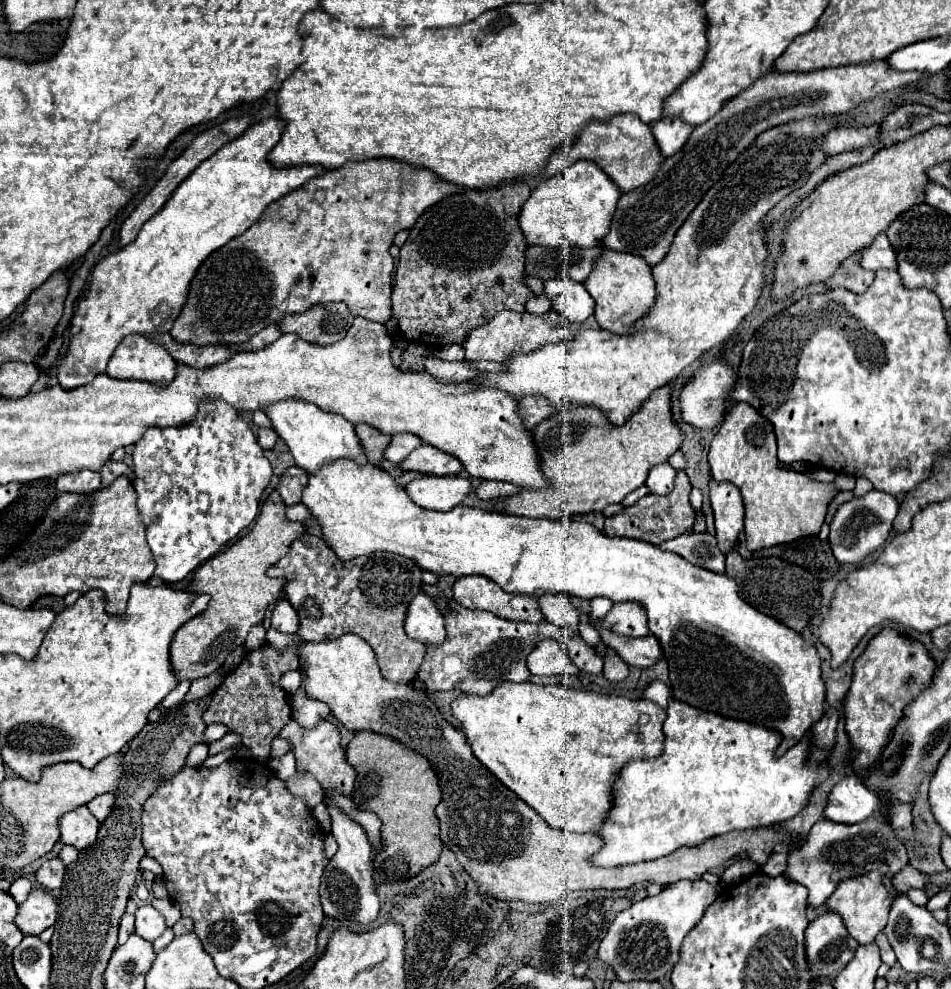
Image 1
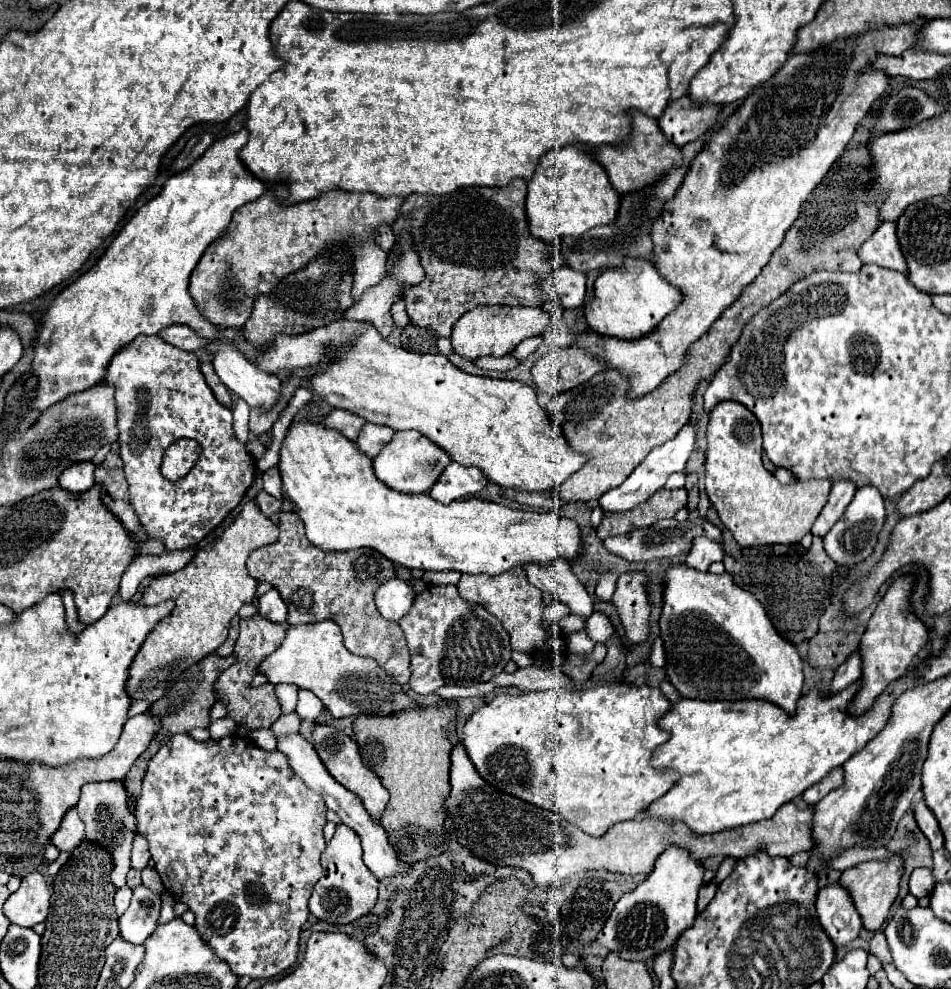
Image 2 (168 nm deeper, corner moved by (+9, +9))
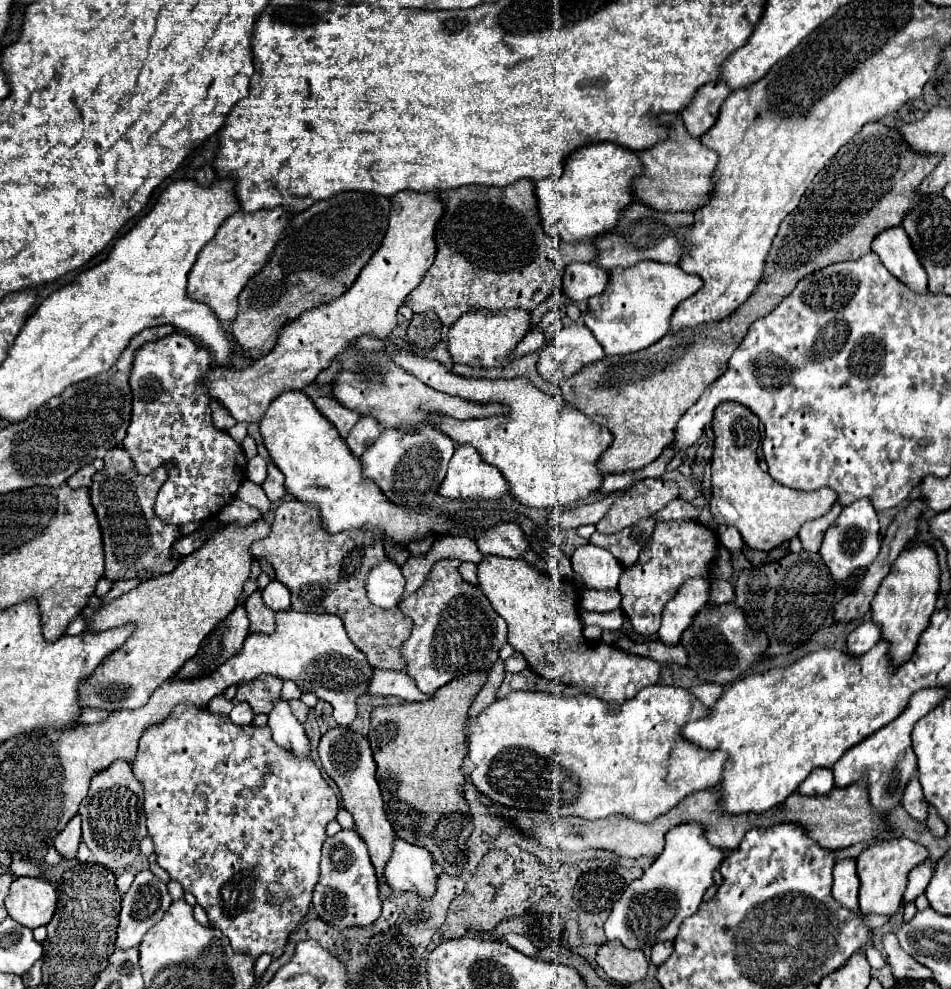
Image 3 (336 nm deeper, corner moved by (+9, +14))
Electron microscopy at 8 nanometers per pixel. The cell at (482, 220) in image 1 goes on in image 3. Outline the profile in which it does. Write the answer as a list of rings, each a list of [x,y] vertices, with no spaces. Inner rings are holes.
[[[517,180],[515,184],[505,188],[463,186],[457,190],[441,192],[441,198],[445,202],[445,214],[437,224],[437,248],[439,248],[437,258],[429,268],[429,272],[425,274],[423,282],[405,298],[405,306],[409,306],[413,312],[433,310],[437,312],[437,316],[445,326],[451,326],[459,316],[471,310],[483,310],[483,308],[487,310],[521,308],[531,312],[557,290],[567,264],[575,260],[577,262],[595,260],[599,252],[593,244],[579,242],[575,248],[575,244],[563,242],[559,236],[549,236],[549,232],[541,228],[541,216],[537,212],[537,198],[533,188],[535,188],[533,180]]]

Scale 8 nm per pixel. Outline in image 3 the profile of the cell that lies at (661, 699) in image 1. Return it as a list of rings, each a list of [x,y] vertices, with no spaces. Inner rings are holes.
[[[701,684],[701,686],[691,688],[691,694],[695,694],[709,708],[715,704],[717,698],[721,698],[721,692],[723,692],[721,684]]]

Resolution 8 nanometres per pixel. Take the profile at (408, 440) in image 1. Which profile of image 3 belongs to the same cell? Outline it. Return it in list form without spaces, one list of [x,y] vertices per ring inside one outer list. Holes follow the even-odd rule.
[[[361,416],[359,422],[351,428],[349,436],[345,438],[353,456],[361,456],[367,446],[371,446],[381,432],[381,426],[373,416]]]

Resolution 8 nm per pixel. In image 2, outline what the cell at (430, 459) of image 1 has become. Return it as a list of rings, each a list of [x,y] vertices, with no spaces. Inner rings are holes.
[[[397,431],[391,443],[373,459],[373,469],[375,475],[391,489],[399,489],[403,493],[427,493],[449,463],[451,457],[419,431]]]

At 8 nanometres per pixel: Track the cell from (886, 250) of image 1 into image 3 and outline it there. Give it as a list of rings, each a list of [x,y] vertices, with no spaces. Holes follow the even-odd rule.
[[[901,226],[881,232],[873,240],[873,252],[881,258],[883,266],[903,284],[915,292],[927,292],[927,274],[911,246],[909,236]]]

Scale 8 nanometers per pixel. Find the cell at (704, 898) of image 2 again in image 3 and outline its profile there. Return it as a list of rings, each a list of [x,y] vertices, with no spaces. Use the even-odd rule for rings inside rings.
[[[661,942],[661,944],[655,944],[653,950],[651,950],[651,962],[655,966],[661,966],[673,952],[673,942]]]

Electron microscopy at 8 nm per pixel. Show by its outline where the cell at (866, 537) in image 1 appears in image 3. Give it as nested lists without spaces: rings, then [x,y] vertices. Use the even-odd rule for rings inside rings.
[[[861,498],[853,502],[851,506],[845,506],[837,518],[837,522],[825,532],[819,554],[823,564],[829,568],[833,582],[843,584],[845,580],[851,578],[851,574],[859,568],[869,566],[881,548],[881,538],[879,538],[879,520],[875,508],[869,504],[867,498]]]

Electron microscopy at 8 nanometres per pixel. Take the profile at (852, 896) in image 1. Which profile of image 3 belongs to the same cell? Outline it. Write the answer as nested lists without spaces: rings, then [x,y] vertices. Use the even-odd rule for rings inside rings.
[[[889,838],[889,840],[881,840],[881,842],[865,848],[861,852],[861,856],[857,858],[857,872],[859,872],[859,880],[861,880],[861,888],[859,888],[861,912],[893,916],[903,902],[907,874],[915,866],[923,864],[927,858],[929,858],[929,850],[909,838]]]

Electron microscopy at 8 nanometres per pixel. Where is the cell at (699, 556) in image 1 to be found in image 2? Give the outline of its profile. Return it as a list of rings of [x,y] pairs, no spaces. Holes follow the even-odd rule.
[[[705,517],[701,519],[689,519],[689,521],[675,521],[675,519],[665,519],[665,521],[659,521],[647,529],[635,529],[635,531],[629,531],[629,533],[623,533],[623,535],[617,535],[617,537],[607,537],[605,539],[605,547],[609,549],[609,553],[613,555],[619,555],[627,561],[653,561],[653,559],[663,559],[663,557],[681,557],[681,555],[687,555],[689,549],[693,547],[693,539],[699,537],[699,535],[707,535],[707,537],[717,537],[721,539],[721,531],[709,523]]]

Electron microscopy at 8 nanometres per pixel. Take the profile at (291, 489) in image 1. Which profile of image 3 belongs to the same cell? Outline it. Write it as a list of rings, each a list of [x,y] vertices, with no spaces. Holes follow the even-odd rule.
[[[269,464],[269,466],[267,466],[267,478],[265,478],[265,482],[263,482],[263,490],[265,490],[265,494],[267,494],[267,498],[269,498],[271,502],[283,498],[283,494],[285,494],[283,474],[279,472],[279,468],[277,468],[275,464]]]

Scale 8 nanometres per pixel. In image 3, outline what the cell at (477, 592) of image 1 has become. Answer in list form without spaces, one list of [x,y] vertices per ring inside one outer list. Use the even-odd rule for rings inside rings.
[[[487,556],[479,564],[479,588],[491,600],[495,612],[507,622],[507,642],[523,654],[529,668],[557,684],[577,686],[587,696],[597,696],[609,704],[609,710],[621,708],[641,688],[657,684],[659,664],[619,652],[619,648],[605,642],[589,642],[583,636],[579,620],[579,594],[573,584],[565,588],[547,572],[535,570],[525,560],[505,560],[501,556]]]

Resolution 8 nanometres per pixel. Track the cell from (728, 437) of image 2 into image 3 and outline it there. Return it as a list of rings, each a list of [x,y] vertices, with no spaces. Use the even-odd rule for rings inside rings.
[[[723,402],[713,414],[713,458],[711,458],[711,512],[715,518],[715,528],[721,524],[735,526],[745,544],[753,550],[771,550],[797,536],[799,528],[807,520],[821,518],[831,510],[837,500],[837,492],[831,488],[821,488],[817,492],[799,492],[777,484],[767,472],[757,464],[759,418],[739,402]]]

